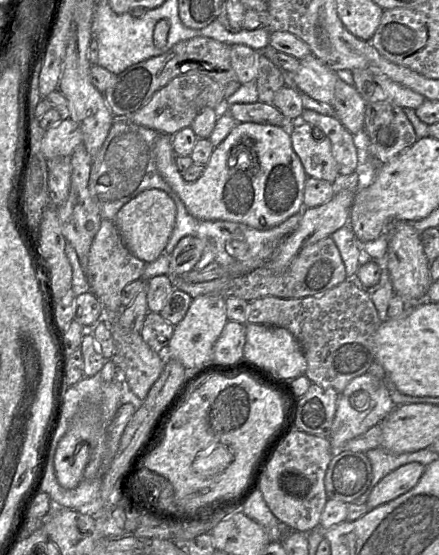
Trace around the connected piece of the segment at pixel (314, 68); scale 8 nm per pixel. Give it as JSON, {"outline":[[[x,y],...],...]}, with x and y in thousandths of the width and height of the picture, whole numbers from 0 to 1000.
{"outline":[[[713,99],[683,108],[681,123],[665,133],[665,155],[683,168],[743,189],[759,189],[765,128],[752,124]]]}

